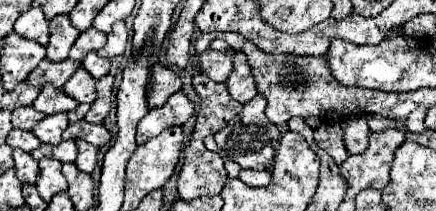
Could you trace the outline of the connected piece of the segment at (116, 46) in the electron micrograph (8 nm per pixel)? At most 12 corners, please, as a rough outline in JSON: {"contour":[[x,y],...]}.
{"contour":[[123,21],[113,25],[107,45],[99,57],[123,55],[127,49],[127,29]]}

